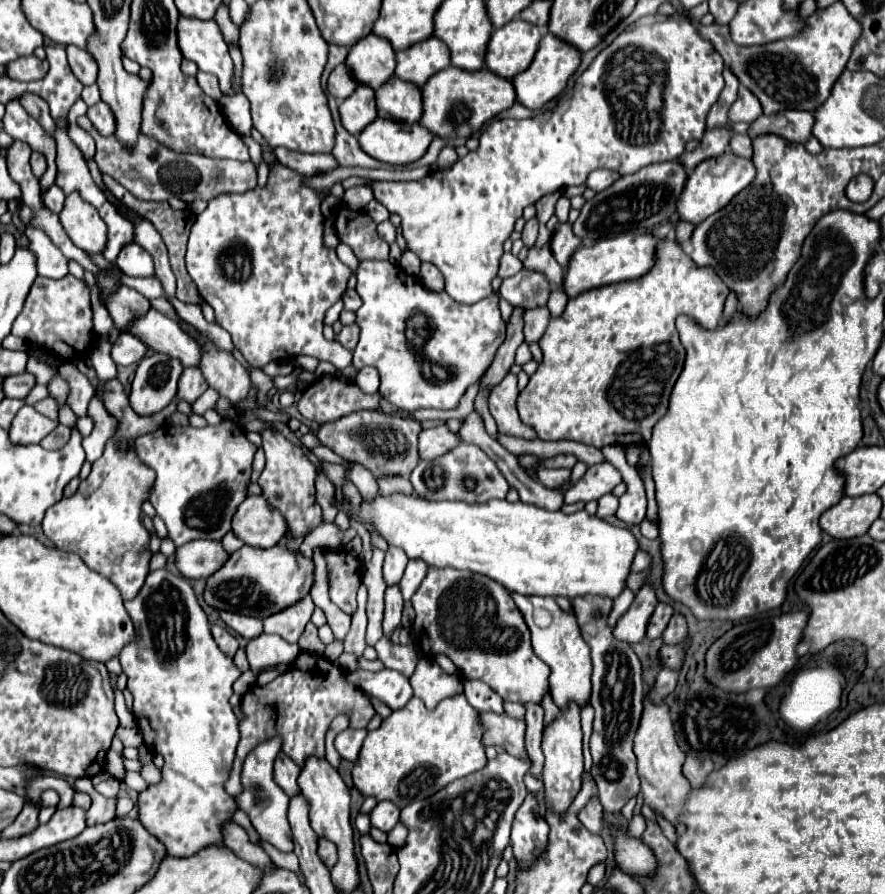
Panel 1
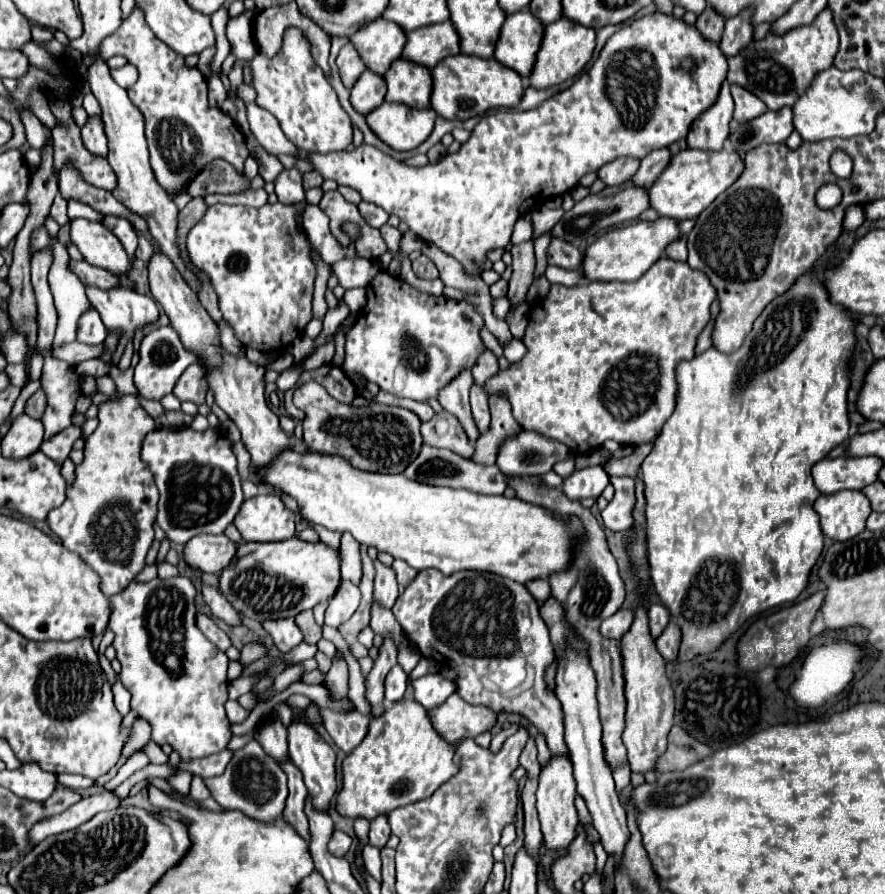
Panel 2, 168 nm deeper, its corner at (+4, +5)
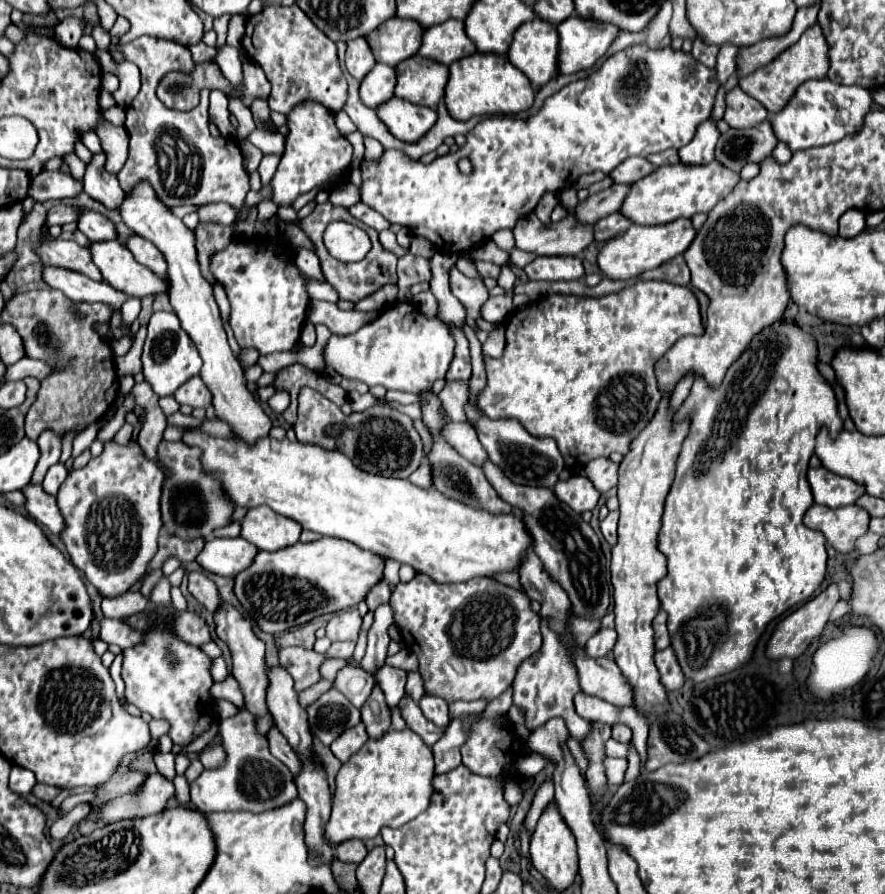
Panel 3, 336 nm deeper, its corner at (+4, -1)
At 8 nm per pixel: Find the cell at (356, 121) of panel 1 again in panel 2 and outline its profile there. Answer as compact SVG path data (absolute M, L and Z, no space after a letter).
M365 70L363 76L355 82L351 96L349 96L349 102L361 116L367 116L373 108L383 104L383 96L385 96L383 76Z

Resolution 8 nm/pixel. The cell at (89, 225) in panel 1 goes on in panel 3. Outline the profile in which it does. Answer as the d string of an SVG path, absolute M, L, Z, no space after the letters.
M117 240L93 242L89 248L93 262L103 274L103 280L115 290L135 298L165 294L167 282L147 266L141 266L133 254L129 254L129 250L125 250L125 246L121 246Z

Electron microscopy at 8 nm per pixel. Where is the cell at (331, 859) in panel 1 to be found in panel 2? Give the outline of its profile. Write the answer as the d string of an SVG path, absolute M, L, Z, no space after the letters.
M335 830L335 832L331 834L331 840L329 840L329 852L331 852L333 856L345 856L347 850L349 850L349 846L351 846L351 838L349 838L345 832Z

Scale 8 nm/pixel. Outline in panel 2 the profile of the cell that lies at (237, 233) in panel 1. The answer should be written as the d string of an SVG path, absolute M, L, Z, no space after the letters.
M307 202L301 204L265 204L261 208L213 204L207 208L205 216L191 228L187 236L189 260L197 270L203 270L219 298L219 308L223 318L233 328L235 338L245 348L255 348L259 352L287 348L293 340L303 334L307 322L313 318L313 286L317 278L317 266L311 258L311 244L297 224L297 216L305 212Z

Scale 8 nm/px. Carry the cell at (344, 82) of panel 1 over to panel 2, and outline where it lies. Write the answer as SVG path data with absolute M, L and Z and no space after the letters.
M345 44L337 56L337 66L339 66L339 76L341 76L341 82L347 90L353 88L355 80L365 72L365 64L361 62L359 54L355 52L353 44Z

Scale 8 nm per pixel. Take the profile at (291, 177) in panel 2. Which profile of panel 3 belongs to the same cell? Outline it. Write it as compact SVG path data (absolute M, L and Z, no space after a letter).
M303 102L287 116L289 134L285 138L285 152L281 156L279 168L271 180L273 202L277 206L289 206L297 196L311 192L313 188L325 188L347 176L353 148L345 136L335 126L335 116L317 106L315 102Z

